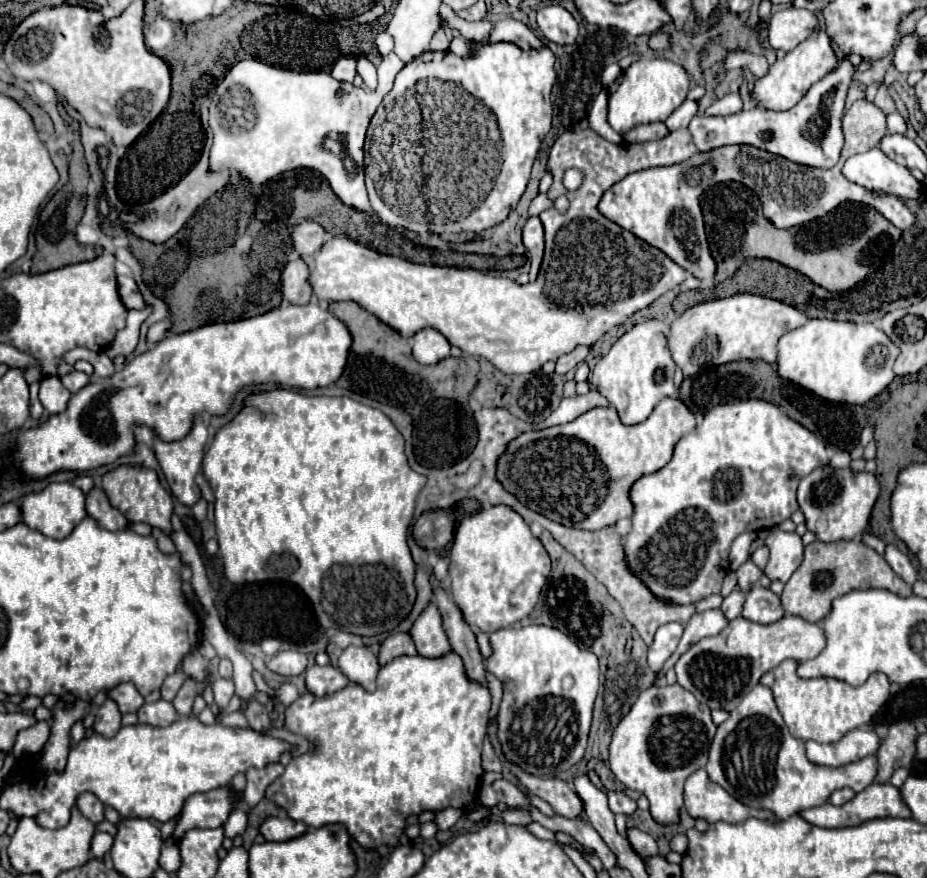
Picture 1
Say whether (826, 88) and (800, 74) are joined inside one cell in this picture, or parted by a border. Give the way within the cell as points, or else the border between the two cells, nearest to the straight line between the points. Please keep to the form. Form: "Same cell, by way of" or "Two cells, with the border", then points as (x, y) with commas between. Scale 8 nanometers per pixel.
Two cells, with the border (755, 104), (775, 111), (793, 108), (816, 82), (819, 82), (831, 71), (834, 71), (839, 66), (840, 61)

